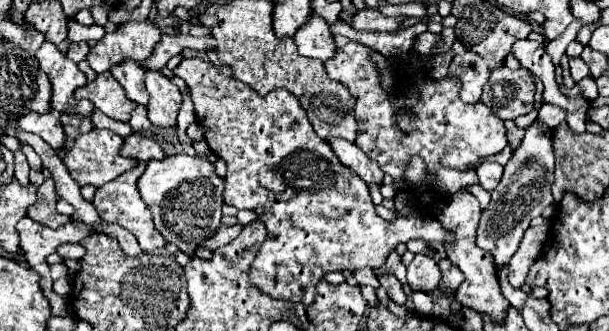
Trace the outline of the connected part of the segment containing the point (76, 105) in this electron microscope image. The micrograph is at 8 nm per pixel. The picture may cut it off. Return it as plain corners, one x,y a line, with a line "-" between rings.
43,42
43,46
37,50
35,58
39,60
39,68
49,76
51,80
51,110
65,112
65,114
79,114
83,118
89,118
95,110
89,100
77,102
73,98
73,90
79,86
85,86
85,74
77,68
75,62
71,62
67,56
63,56
55,44

